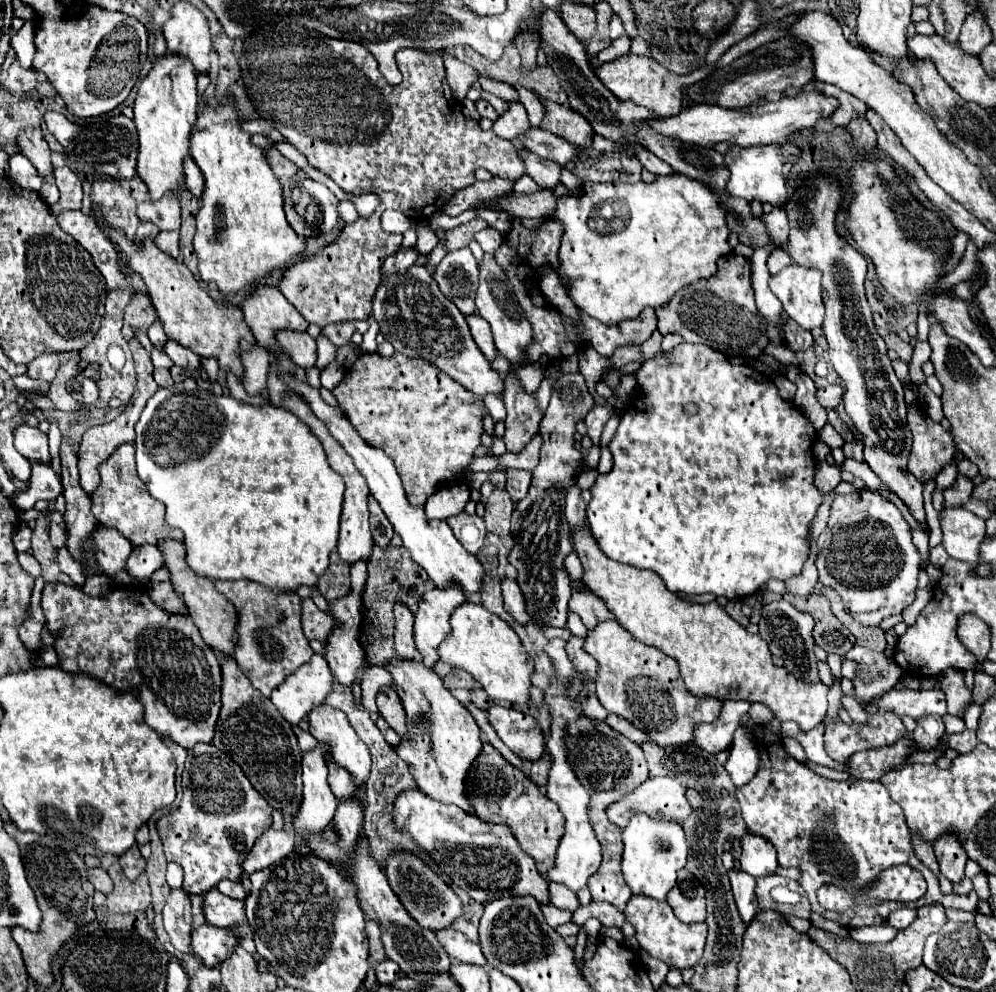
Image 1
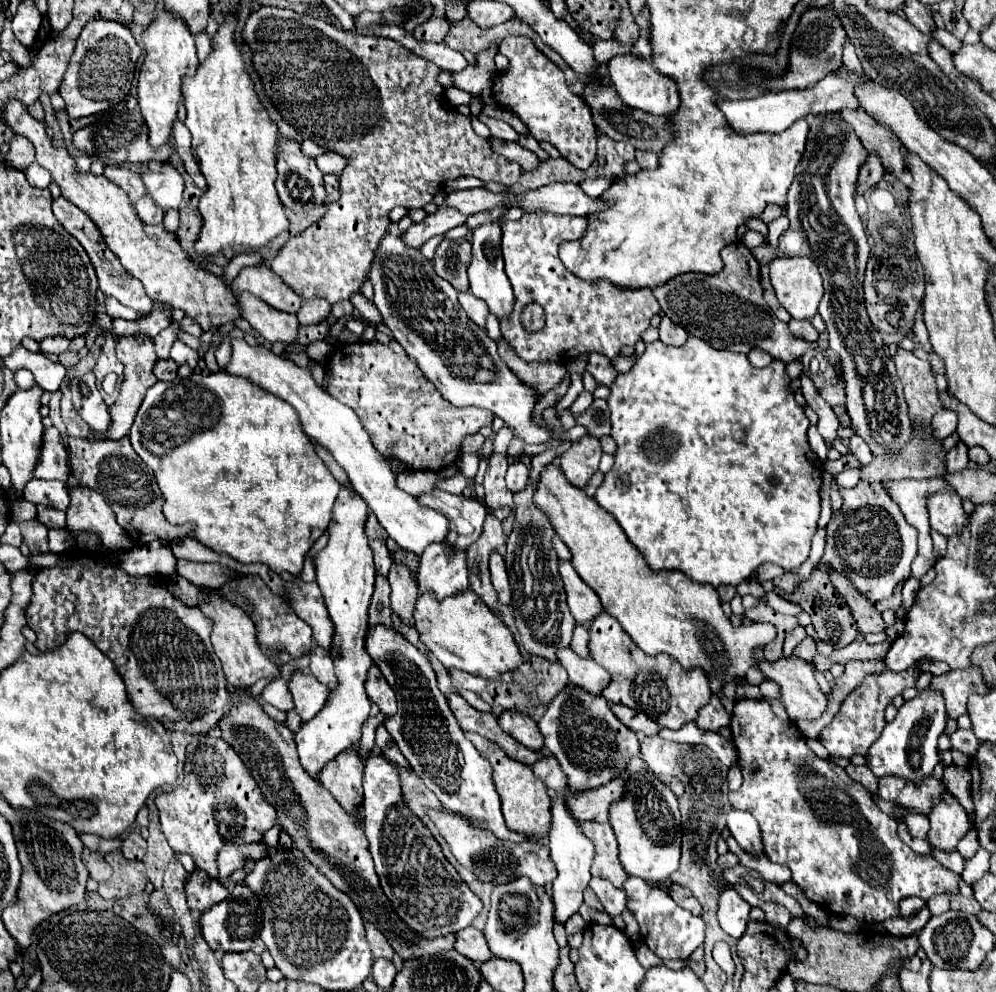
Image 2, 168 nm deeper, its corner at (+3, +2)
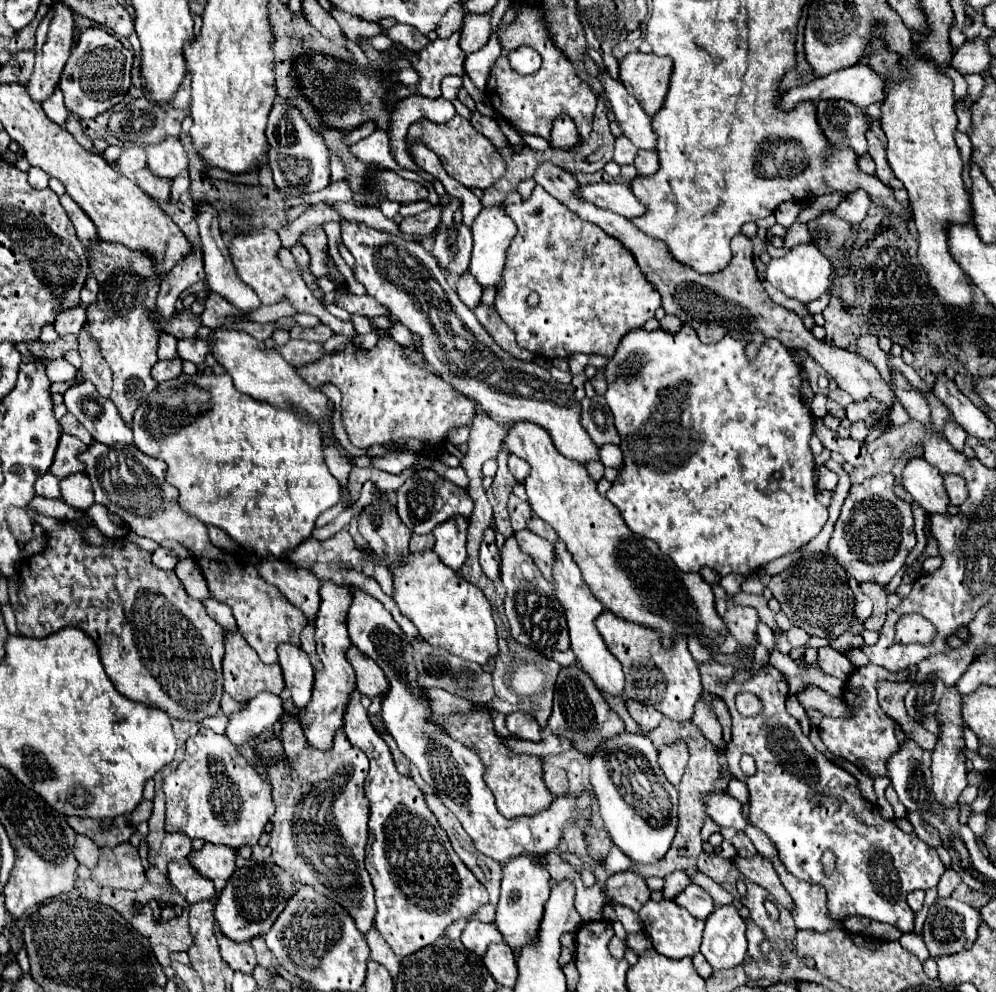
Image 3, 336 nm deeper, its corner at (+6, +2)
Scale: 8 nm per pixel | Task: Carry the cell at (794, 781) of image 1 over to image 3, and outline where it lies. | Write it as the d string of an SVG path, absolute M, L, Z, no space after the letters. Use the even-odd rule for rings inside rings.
M738 646L738 650L736 650L738 662L736 664L720 664L710 658L708 662L700 664L698 668L700 668L704 690L708 694L724 700L730 710L732 740L728 742L726 758L728 758L732 774L738 780L742 780L750 790L750 802L748 802L750 824L760 828L774 842L780 862L786 866L786 870L792 876L796 876L798 880L804 880L804 882L822 884L826 888L828 914L834 920L840 922L848 916L864 916L870 920L892 924L903 934L910 933L914 926L915 912L907 904L908 892L928 890L928 888L936 886L940 876L944 874L944 864L938 858L936 850L930 848L928 844L924 844L914 832L912 834L902 832L894 820L884 820L880 816L878 808L862 798L856 778L852 774L848 774L844 768L830 762L824 754L820 754L812 746L812 742L802 734L798 720L786 712L786 708L784 708L784 702L788 698L786 678L770 664L762 666L758 672L750 672L750 668L754 664L754 646L744 648L742 654L740 654L740 650L742 648ZM736 670L748 670L750 672L748 680L744 680L744 682L732 680L726 688L722 688L718 684L718 676L734 676ZM742 690L754 692L760 698L760 702L762 702L760 714L756 714L752 718L738 714L738 710L734 708L734 696ZM742 754L750 754L756 760L756 774L754 776L746 776L740 770L740 756ZM824 850L832 850L836 854L836 872L832 876L826 876L822 870L822 864L820 864L820 856L824 854Z

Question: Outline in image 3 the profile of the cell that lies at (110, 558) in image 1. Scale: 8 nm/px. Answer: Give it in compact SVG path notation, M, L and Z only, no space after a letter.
M76 472L62 478L60 492L62 492L62 500L76 510L88 510L94 504L92 484L88 482L88 476L84 472Z

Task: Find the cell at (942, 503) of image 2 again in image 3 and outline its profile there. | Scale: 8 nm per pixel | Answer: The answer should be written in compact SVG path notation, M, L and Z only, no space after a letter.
M914 456L906 462L902 470L902 488L908 490L928 514L946 512L948 508L948 494L944 492L942 474L938 468L932 468L924 460L924 456Z

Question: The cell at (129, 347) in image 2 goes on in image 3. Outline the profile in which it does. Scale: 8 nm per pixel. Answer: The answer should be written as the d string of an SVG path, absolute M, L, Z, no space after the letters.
M96 240L88 248L90 256L90 270L92 276L100 284L98 300L88 306L88 322L86 328L90 336L100 344L100 352L114 372L114 388L110 400L120 410L126 424L132 422L136 408L148 398L148 394L156 388L156 382L150 376L150 368L158 362L156 348L158 348L158 328L150 320L150 314L156 316L160 324L160 332L172 334L176 338L194 336L202 326L200 316L196 316L190 308L182 312L174 312L172 318L162 318L156 308L156 296L160 290L160 278L156 276L156 264L152 256L142 250L130 250L122 244Z

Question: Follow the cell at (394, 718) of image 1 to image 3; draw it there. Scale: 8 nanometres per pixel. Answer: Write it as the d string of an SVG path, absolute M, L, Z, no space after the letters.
M356 646L348 648L346 658L348 658L348 662L352 664L352 668L356 672L356 688L362 694L372 698L372 696L388 690L388 680L386 680L382 668L374 660L364 656Z

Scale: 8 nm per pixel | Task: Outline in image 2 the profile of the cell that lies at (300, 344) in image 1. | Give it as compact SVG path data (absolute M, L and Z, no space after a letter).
M251 294L239 296L239 306L243 312L243 318L269 342L285 342L293 344L299 334L299 322L295 314L279 312L267 304L263 304L259 298Z

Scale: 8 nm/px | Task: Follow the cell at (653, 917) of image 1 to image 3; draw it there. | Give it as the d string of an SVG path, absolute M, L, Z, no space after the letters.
M648 900L642 908L640 908L640 918L642 918L642 926L644 926L644 934L652 940L652 946L668 956L668 958L684 958L684 956L694 956L700 950L700 942L702 942L702 930L704 930L704 922L696 920L694 916L690 916L684 908L680 908L674 900Z

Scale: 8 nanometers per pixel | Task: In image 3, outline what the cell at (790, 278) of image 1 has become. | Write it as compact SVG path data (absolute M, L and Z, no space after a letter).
M806 242L794 248L788 248L788 252L782 258L772 258L768 264L766 280L774 284L778 290L782 290L786 296L796 298L804 304L810 304L812 300L816 300L822 292L830 288L830 274L832 274L830 260L818 250L816 244Z

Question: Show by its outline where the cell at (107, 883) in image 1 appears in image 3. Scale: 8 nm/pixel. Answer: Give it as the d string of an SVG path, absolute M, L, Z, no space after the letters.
M78 834L76 836L76 844L74 844L74 856L76 856L76 860L80 864L86 864L88 868L94 868L96 860L100 856L100 850L98 850L98 846L88 836Z

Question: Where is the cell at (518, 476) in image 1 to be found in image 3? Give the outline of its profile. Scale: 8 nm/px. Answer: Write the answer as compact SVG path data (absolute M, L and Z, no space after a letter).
M510 454L508 466L510 466L510 472L516 476L518 482L524 482L524 480L526 480L526 476L528 476L528 472L530 472L530 466L528 466L526 460L522 460L522 458Z

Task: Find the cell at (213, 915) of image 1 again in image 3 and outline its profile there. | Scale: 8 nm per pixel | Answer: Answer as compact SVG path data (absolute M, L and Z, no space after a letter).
M186 860L168 864L168 880L176 888L176 892L180 896L184 896L190 904L196 904L200 900L208 900L216 894L214 882L200 876Z

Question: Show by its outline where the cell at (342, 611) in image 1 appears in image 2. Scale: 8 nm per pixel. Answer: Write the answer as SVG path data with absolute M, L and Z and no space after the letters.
M293 578L287 580L285 586L289 590L289 602L295 608L297 616L313 628L313 640L323 650L331 650L335 628L317 582L303 582L301 578Z

